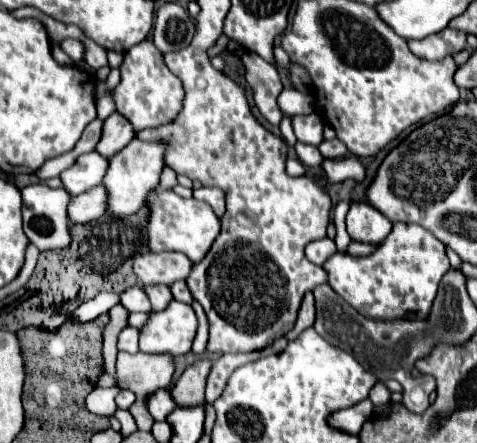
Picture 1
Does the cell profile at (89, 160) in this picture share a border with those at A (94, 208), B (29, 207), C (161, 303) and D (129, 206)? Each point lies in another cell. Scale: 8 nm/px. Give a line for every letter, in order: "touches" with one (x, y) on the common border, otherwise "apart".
A: touches (86, 191)
B: touches (67, 191)
C: apart
D: touches (106, 170)

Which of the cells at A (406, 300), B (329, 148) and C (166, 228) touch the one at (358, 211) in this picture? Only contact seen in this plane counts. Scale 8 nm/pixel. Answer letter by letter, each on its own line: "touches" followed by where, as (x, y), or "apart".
A: touches (387, 235)
B: apart
C: apart

